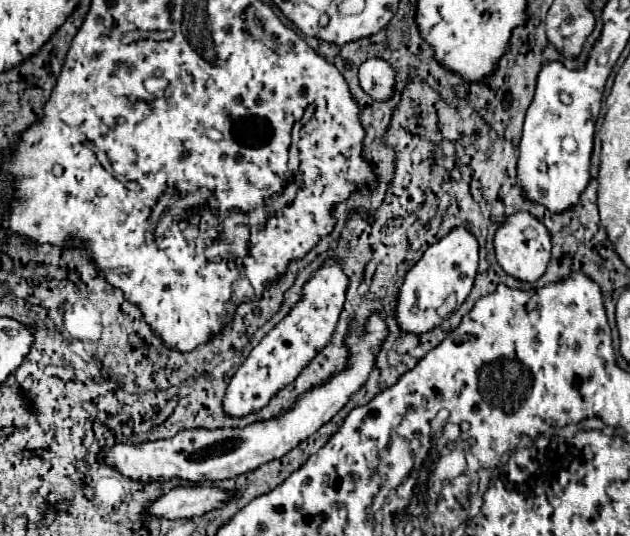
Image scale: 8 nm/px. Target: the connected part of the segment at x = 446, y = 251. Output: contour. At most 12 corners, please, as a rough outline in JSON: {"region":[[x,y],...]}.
{"region":[[463,227],[431,245],[405,275],[397,325],[423,335],[435,309],[465,301],[477,239]]}

